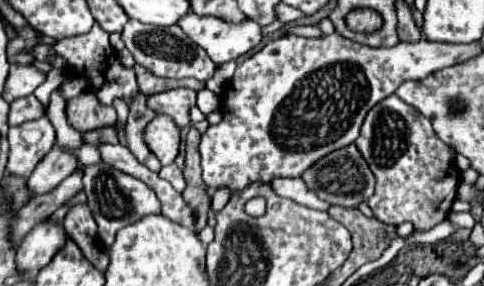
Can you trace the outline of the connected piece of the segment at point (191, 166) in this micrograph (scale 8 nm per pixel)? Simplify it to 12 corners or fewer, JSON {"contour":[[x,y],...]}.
{"contour":[[200,131],[186,135],[186,189],[182,197],[196,211],[196,231],[206,225],[210,203],[202,179]]}

